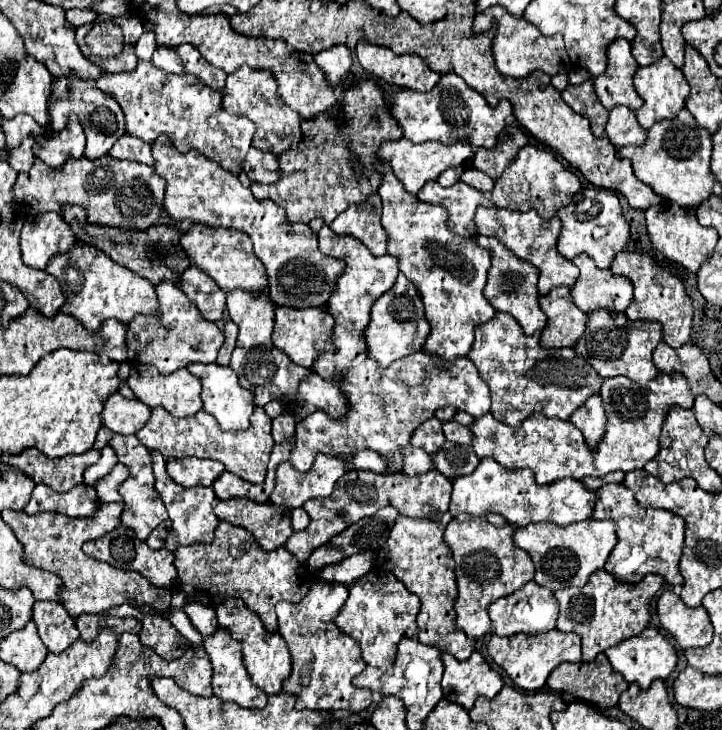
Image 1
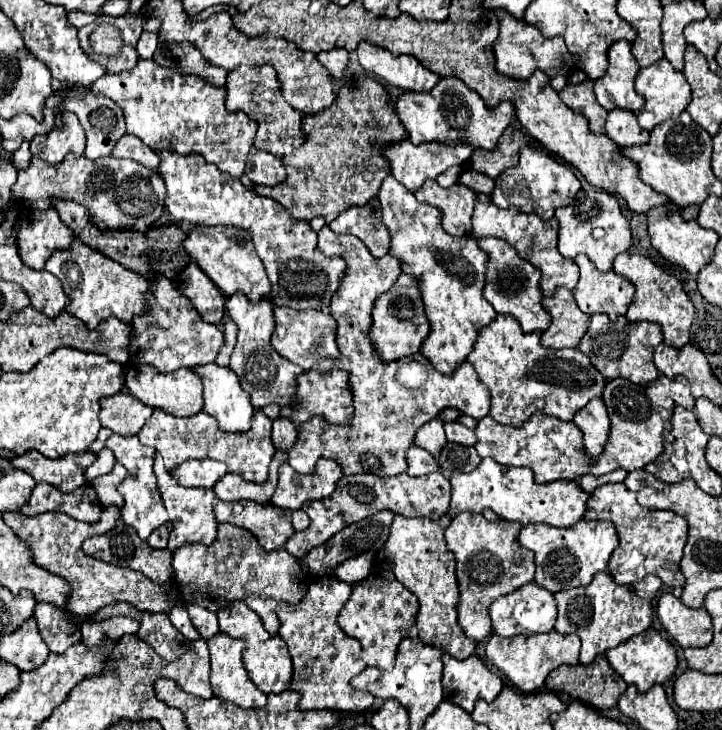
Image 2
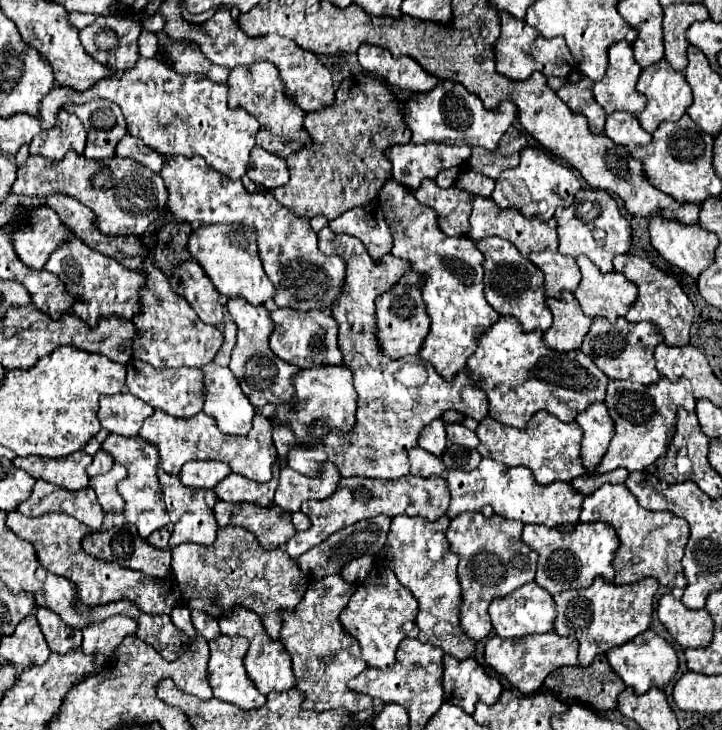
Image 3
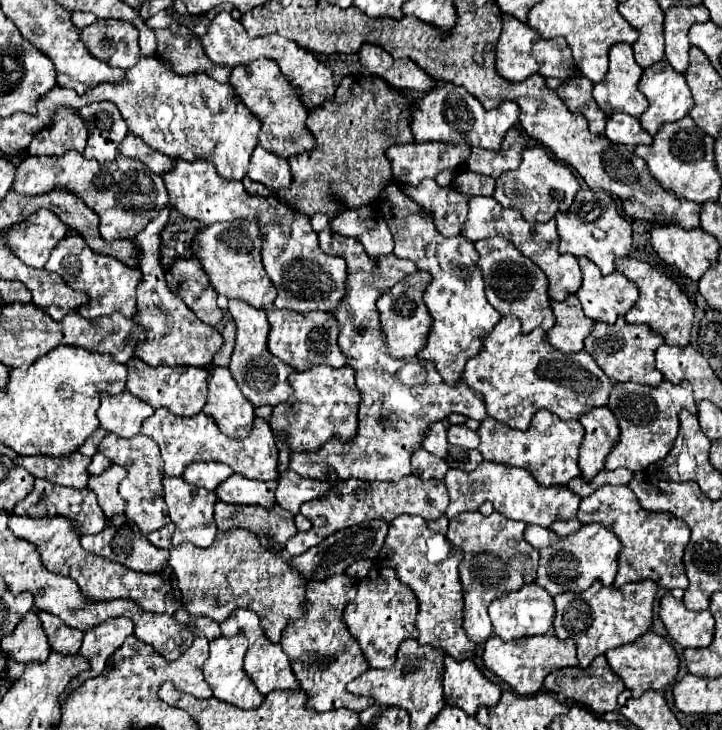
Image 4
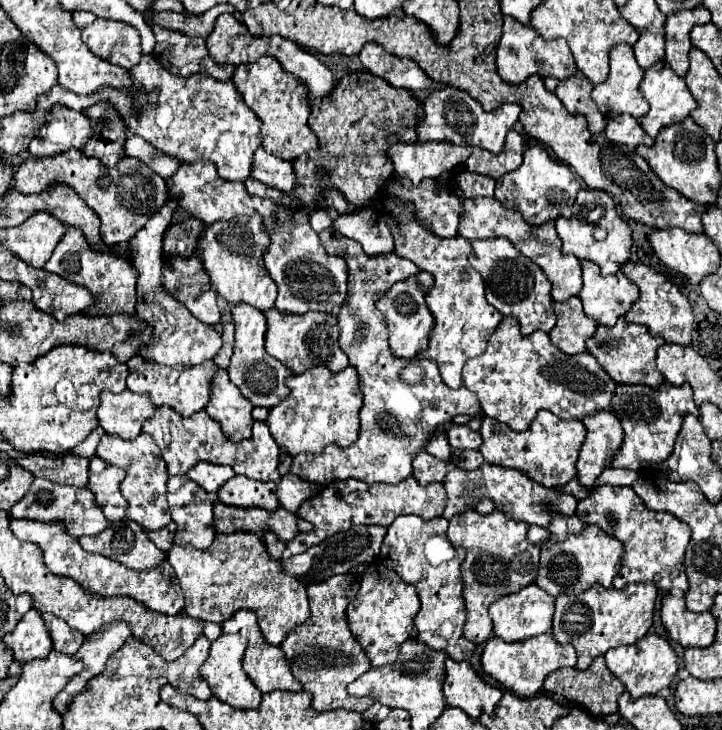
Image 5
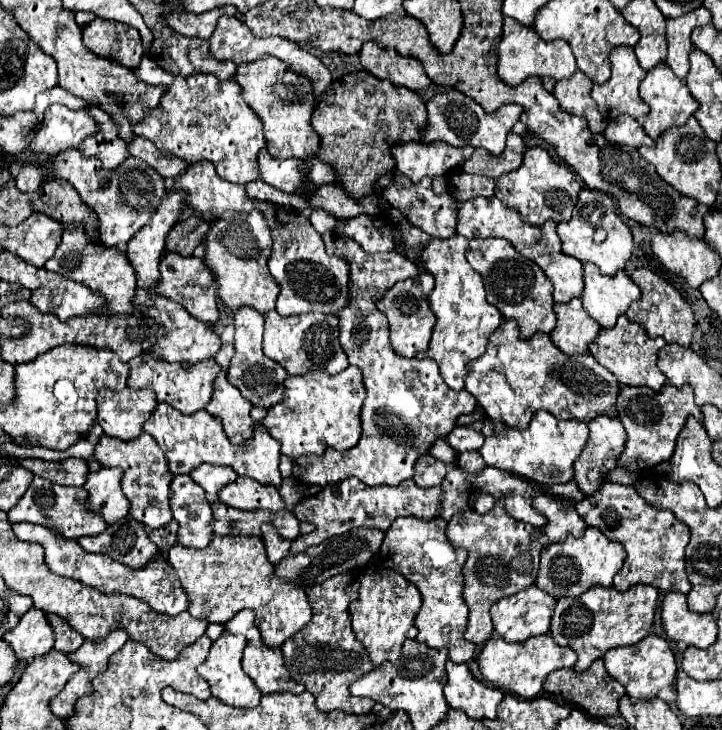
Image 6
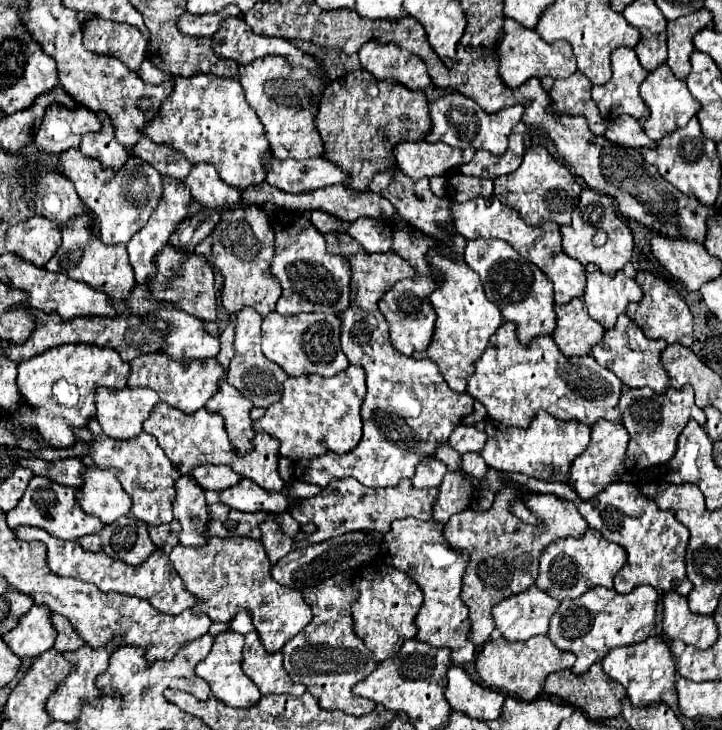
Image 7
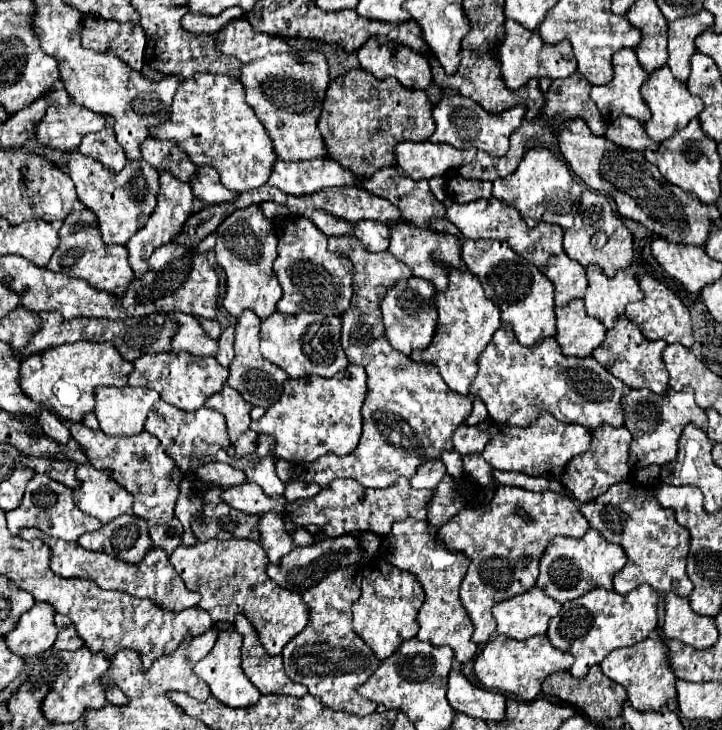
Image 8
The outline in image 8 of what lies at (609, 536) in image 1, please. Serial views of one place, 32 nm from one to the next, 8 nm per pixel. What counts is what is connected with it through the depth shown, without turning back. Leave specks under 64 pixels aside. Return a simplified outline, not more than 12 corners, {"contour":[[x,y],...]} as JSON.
{"contour":[[590,528],[556,536],[540,560],[540,586],[556,602],[612,590],[624,550]]}

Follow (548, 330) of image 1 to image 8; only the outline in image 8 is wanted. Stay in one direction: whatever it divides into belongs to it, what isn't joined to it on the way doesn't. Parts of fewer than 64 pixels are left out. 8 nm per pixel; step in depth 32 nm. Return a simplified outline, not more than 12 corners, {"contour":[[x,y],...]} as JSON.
{"contour":[[582,300],[556,308],[564,356],[592,356],[606,334]]}

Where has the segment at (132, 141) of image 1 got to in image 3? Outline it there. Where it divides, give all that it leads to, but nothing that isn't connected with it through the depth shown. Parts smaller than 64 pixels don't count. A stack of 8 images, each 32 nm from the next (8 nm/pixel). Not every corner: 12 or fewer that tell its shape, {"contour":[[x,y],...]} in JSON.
{"contour":[[126,134],[116,156],[132,158],[152,172],[166,166],[166,158],[140,138]]}

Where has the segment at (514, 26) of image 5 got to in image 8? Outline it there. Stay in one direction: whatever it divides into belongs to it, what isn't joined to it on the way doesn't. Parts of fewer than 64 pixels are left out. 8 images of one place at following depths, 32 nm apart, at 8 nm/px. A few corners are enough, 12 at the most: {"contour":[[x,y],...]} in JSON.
{"contour":[[506,20],[500,48],[510,90],[576,72],[568,42],[544,44]]}

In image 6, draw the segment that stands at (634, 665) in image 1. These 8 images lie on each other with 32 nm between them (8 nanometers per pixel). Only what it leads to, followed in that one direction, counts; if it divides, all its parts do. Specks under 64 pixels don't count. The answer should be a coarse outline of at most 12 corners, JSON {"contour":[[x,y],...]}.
{"contour":[[664,638],[606,652],[604,668],[632,702],[674,686]]}

